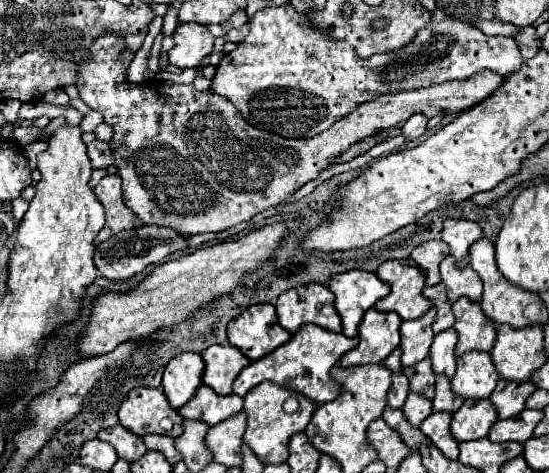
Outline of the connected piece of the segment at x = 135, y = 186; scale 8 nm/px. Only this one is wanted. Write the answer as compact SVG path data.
M113 32L99 36L79 64L77 90L81 100L89 108L99 110L105 124L113 128L111 150L115 156L117 174L123 180L125 206L131 208L145 224L167 226L185 236L219 232L235 224L249 222L257 212L277 206L293 192L297 192L303 184L317 178L321 170L331 166L331 160L335 156L345 152L345 148L353 146L357 140L363 140L373 132L395 128L419 112L427 118L437 114L445 116L453 112L463 112L491 96L503 84L503 76L497 76L495 72L477 72L477 76L471 76L469 80L465 80L465 84L449 82L437 84L433 88L421 88L421 92L397 92L393 96L379 96L377 100L373 100L373 104L361 104L361 108L351 112L345 120L337 120L337 124L317 134L315 138L289 140L249 126L233 108L233 104L229 104L229 100L211 90L199 92L193 84L131 84L127 80L127 68L133 58L135 54L125 46L123 36Z

